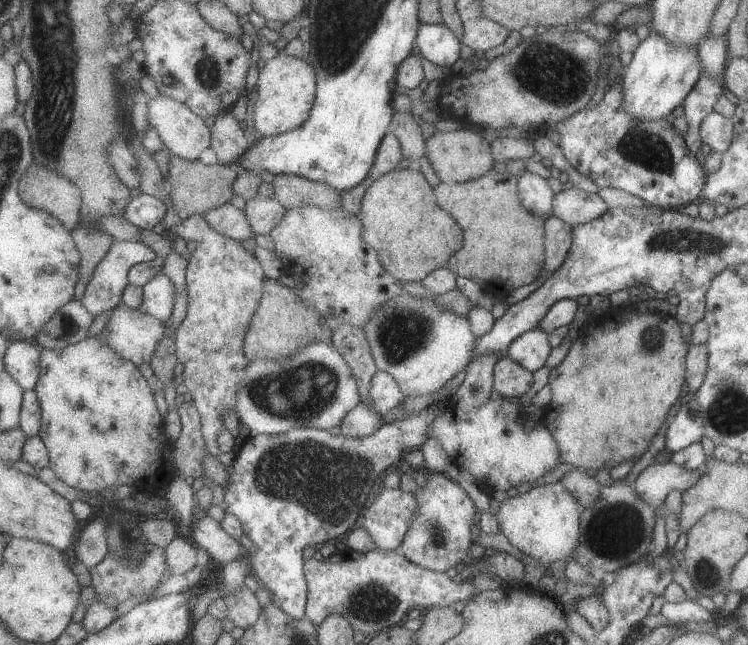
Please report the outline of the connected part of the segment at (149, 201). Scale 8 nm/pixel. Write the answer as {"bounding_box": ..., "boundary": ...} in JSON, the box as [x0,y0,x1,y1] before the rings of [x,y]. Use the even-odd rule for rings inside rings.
{"bounding_box":[124,192,167,231],"boundary":[[[143,192],[131,200],[124,218],[141,230],[153,231],[159,222],[165,220],[165,205],[167,202]]]}

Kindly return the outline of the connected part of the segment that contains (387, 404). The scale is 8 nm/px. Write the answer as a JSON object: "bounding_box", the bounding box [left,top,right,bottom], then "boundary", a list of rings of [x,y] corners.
{"bounding_box":[367,370,405,416],"boundary":[[[376,370],[371,377],[367,392],[369,392],[373,408],[379,412],[380,416],[395,408],[395,405],[399,405],[405,397],[396,379],[381,370]]]}

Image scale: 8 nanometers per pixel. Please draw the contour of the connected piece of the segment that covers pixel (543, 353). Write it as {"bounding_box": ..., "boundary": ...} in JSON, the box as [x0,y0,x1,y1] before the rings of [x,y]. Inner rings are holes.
{"bounding_box":[506,329,551,372],"boundary":[[[539,329],[526,330],[509,343],[506,355],[529,372],[535,372],[544,366],[551,351],[547,334]]]}

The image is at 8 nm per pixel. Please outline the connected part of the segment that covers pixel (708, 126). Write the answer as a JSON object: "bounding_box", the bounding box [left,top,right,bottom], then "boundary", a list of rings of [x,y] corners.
{"bounding_box":[698,111,732,153],"boundary":[[[711,111],[701,120],[698,131],[703,144],[707,144],[711,151],[723,153],[732,142],[732,119]]]}

